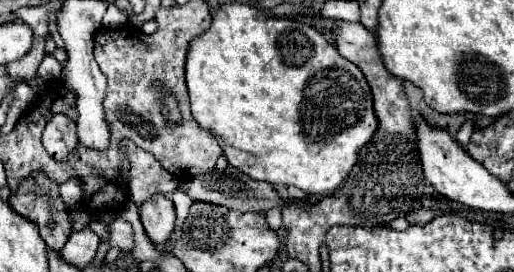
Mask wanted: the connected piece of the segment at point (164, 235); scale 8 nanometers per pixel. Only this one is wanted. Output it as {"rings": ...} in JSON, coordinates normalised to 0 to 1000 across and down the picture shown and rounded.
{"rings":[[[309,710],[309,724],[294,724],[286,754],[270,761],[274,783],[274,820],[290,864],[290,879],[305,901],[317,901],[340,835],[340,754],[337,739]]]}

